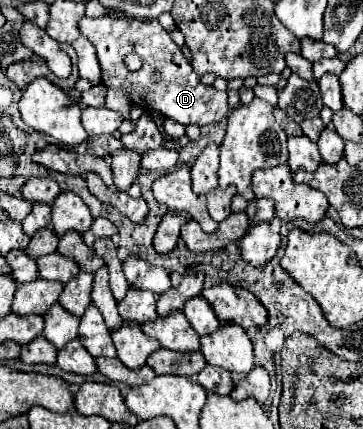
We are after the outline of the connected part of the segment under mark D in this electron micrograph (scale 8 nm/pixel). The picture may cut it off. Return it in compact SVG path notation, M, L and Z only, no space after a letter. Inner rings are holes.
M100 17L80 21L80 31L92 41L98 53L98 61L102 67L102 83L106 87L122 87L130 93L132 103L140 105L146 111L158 111L168 119L174 119L184 125L208 125L220 123L228 115L226 93L216 91L212 85L204 85L200 75L194 71L190 61L182 55L180 47L170 39L168 31L160 27L158 21L148 19L130 19L130 17ZM128 53L138 53L142 59L142 67L138 71L130 71L124 65L124 57Z

